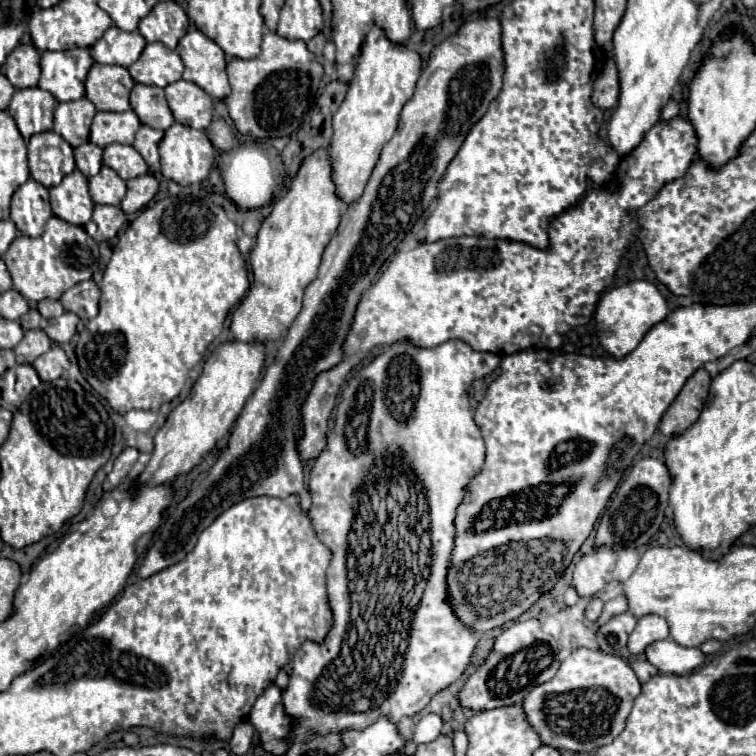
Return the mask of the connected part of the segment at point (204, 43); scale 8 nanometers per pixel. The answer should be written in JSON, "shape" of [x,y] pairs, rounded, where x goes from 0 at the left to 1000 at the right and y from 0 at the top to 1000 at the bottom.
{"shape":[[[265,40],[249,42],[230,66],[243,82],[243,106],[257,108],[280,130],[299,130],[304,111],[299,101],[296,69]]]}

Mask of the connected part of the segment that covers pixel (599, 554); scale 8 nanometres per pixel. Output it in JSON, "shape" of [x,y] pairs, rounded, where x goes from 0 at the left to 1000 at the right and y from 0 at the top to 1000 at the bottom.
{"shape":[[[788,722],[772,733],[759,751],[759,778],[767,788],[786,788],[804,767],[815,746],[815,730],[807,722]]]}

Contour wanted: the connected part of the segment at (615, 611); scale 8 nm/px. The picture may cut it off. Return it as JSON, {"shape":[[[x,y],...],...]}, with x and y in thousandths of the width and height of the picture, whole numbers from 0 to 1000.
{"shape":[[[817,786],[815,791],[810,791],[810,794],[804,794],[804,796],[799,799],[796,815],[791,817],[791,823],[788,823],[786,828],[799,825],[802,820],[807,820],[807,817],[812,817],[812,815],[817,815],[817,812],[828,810],[828,807],[831,807],[831,796],[828,796],[828,791],[825,791],[825,786]]]}

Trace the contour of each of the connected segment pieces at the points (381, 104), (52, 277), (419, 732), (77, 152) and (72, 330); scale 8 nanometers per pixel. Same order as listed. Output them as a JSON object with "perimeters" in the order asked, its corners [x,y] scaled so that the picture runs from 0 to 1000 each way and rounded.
{"perimeters":[[[[492,37],[479,61],[479,71],[471,87],[471,98],[460,111],[455,138],[442,151],[442,180],[437,185],[439,238],[444,257],[455,270],[468,270],[500,214],[505,193],[521,180],[532,140],[548,124],[550,106],[558,93],[558,77],[537,61],[516,58],[503,37]]],[[[74,286],[61,294],[61,304],[53,315],[21,312],[3,344],[19,370],[19,384],[24,384],[34,397],[53,399],[58,394],[77,397],[82,386],[103,373],[122,368],[122,333],[116,325],[116,310],[108,299],[90,296]]],[[[563,944],[558,947],[558,952],[550,958],[548,966],[548,981],[571,981],[582,974],[585,966],[585,952],[579,944]]],[[[114,188],[103,196],[98,196],[98,212],[101,212],[101,222],[114,233],[127,233],[135,222],[135,196],[130,196],[122,188]]],[[[85,413],[79,421],[71,421],[63,426],[61,442],[66,444],[69,452],[74,455],[87,455],[98,442],[101,442],[101,431],[103,431],[106,421],[95,413]]]]}

